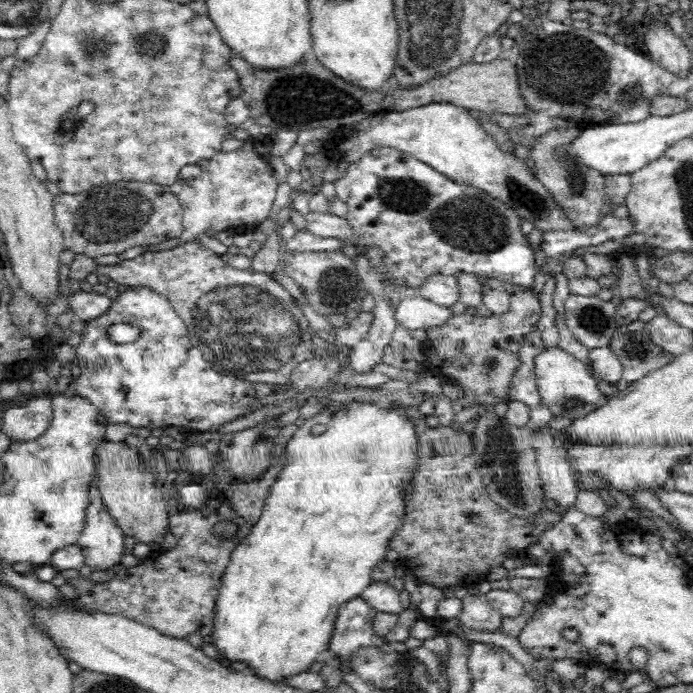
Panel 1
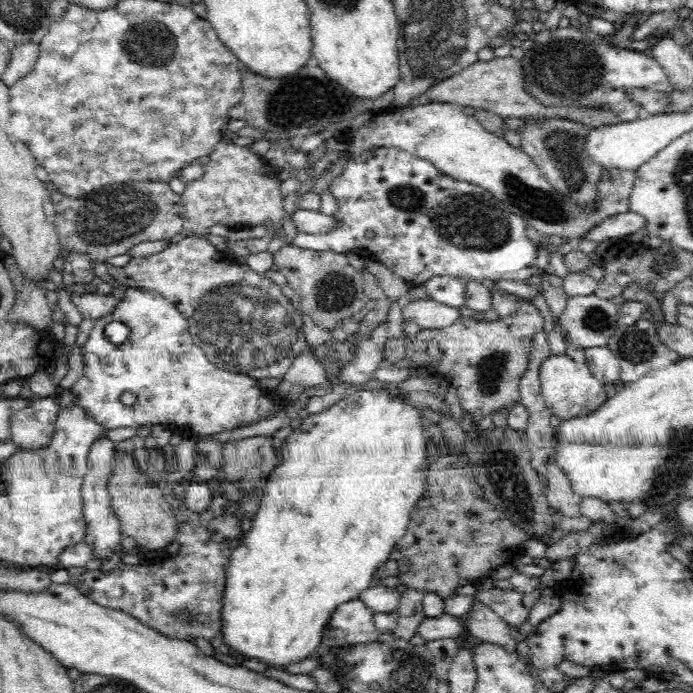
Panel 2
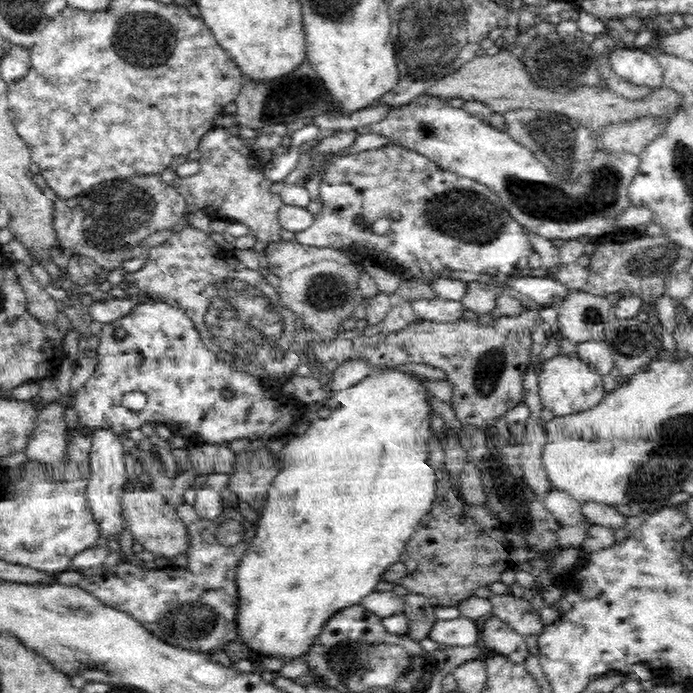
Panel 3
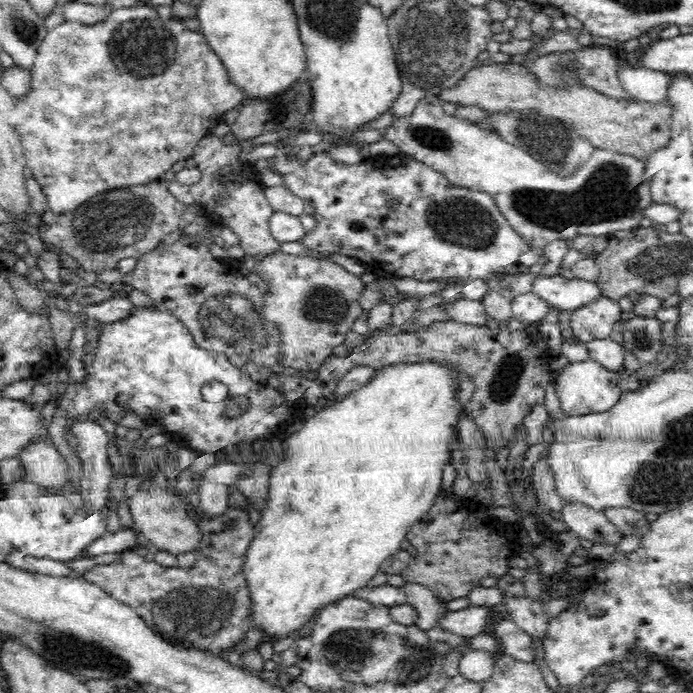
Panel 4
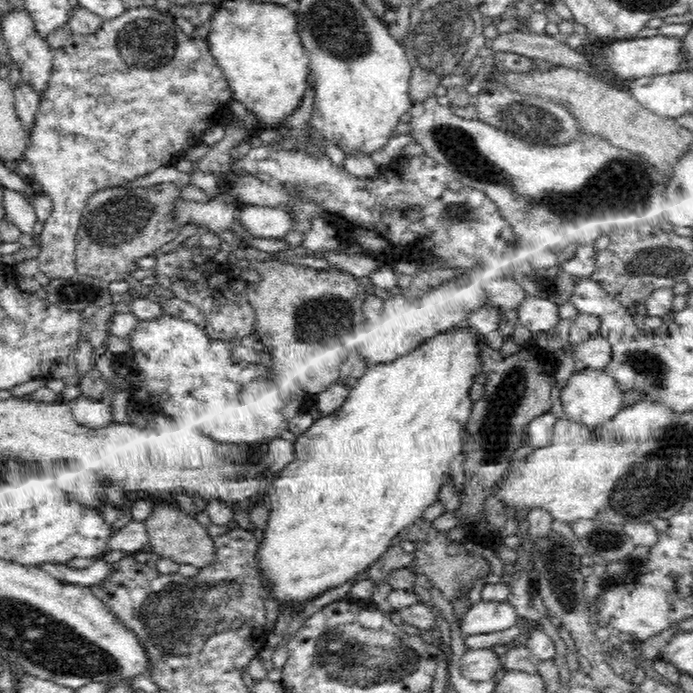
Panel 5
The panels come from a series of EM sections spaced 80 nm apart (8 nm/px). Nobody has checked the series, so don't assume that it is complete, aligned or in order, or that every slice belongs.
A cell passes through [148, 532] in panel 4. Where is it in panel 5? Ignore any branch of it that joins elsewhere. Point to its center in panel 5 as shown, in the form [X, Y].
[175, 536]

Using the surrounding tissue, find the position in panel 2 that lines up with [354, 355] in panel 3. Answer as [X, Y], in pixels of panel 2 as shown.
[360, 359]

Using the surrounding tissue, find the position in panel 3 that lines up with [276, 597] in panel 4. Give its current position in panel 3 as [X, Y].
[275, 605]

